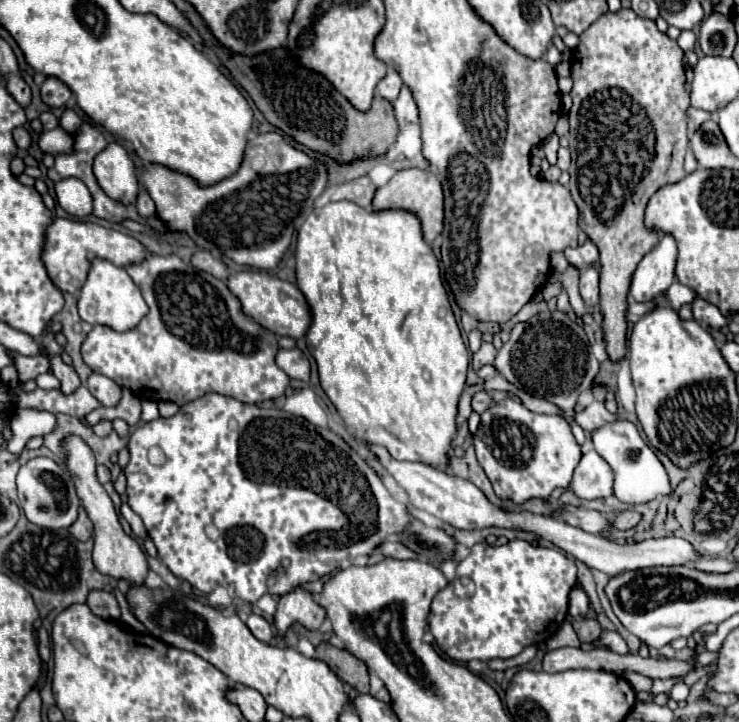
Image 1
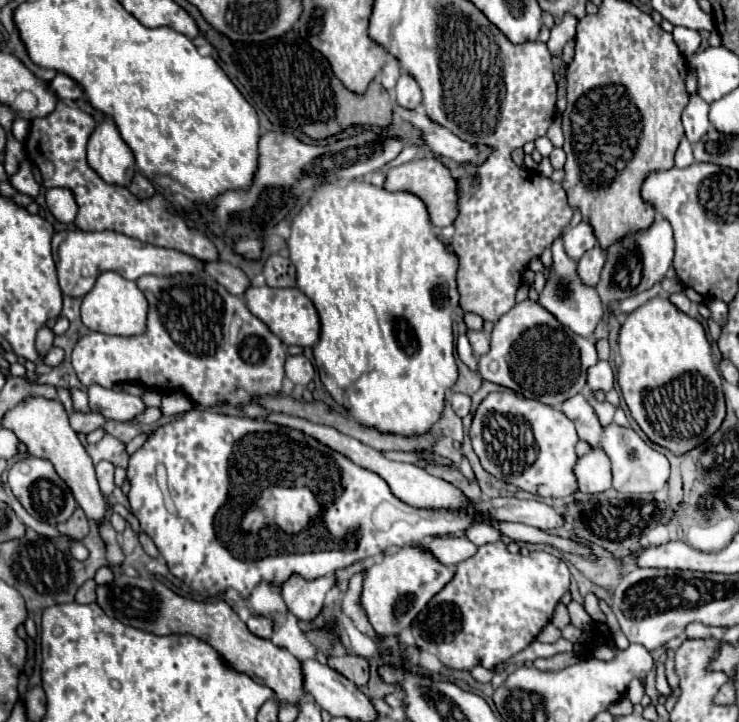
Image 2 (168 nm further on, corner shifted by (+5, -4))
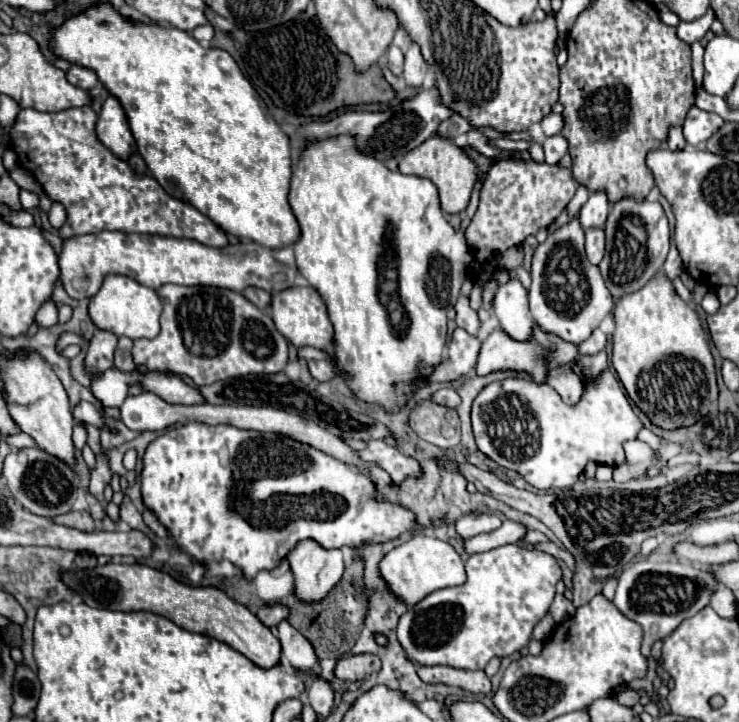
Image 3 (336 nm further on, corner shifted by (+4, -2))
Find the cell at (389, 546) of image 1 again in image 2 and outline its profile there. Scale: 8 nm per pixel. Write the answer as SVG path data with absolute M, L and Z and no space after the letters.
M457 536L431 538L427 548L439 562L443 562L447 566L457 566L459 562L471 558L477 552L477 546L473 542L469 542L469 538L457 538Z

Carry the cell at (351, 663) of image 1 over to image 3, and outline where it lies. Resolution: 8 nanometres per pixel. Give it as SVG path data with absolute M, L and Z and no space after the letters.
M350 654L338 660L336 664L336 678L344 680L344 682L354 682L354 680L362 680L372 672L380 670L380 660L374 654Z

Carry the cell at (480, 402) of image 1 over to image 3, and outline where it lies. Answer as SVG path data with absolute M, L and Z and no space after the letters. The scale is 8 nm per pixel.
M442 388L442 390L438 390L434 394L434 402L442 404L446 408L458 408L462 400L460 400L460 396L458 396L458 392L454 388Z

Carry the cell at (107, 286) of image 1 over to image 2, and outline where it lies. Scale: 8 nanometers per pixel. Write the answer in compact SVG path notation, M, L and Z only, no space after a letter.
M101 272L93 290L83 298L81 304L81 320L89 330L97 330L103 334L117 334L117 336L145 334L147 312L149 312L149 302L143 296L143 292L137 288L135 282L123 278L117 272Z

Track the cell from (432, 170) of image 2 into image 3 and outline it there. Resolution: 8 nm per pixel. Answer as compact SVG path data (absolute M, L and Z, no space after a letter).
M430 136L430 140L422 142L418 148L410 150L400 162L398 170L402 174L412 174L420 178L428 178L436 184L438 194L440 194L440 206L446 214L458 214L468 206L472 186L476 182L476 164L464 154L462 148L456 144L450 144L448 140L440 136Z

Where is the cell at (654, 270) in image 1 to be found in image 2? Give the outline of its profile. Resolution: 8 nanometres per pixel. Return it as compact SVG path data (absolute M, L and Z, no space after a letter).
M657 216L649 230L629 232L627 236L623 236L621 240L607 248L607 260L601 272L601 280L597 284L597 292L603 304L613 306L615 300L623 300L631 294L651 288L665 276L671 262L673 262L673 230L665 218Z

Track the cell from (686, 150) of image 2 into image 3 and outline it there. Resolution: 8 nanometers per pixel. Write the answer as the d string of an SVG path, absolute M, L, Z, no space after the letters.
M680 126L670 128L670 132L668 132L668 148L670 150L684 150L686 148L686 140L682 136L682 128Z

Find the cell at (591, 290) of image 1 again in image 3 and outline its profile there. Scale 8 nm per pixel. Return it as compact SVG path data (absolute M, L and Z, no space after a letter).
M590 228L590 232L586 232L586 256L590 264L600 264L604 256L604 230Z

